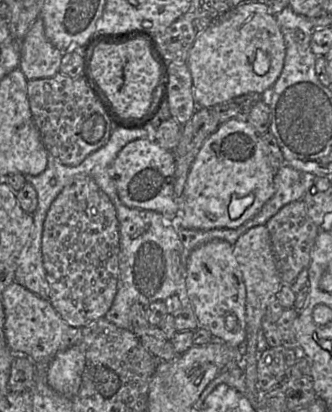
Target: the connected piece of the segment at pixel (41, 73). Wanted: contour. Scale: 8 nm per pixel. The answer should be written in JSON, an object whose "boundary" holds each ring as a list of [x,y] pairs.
{"boundary":[[[38,17],[21,43],[19,68],[27,80],[50,78],[59,72],[62,57],[63,52],[48,40]]]}

